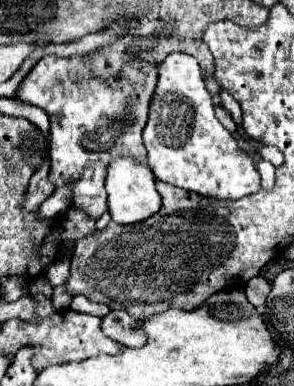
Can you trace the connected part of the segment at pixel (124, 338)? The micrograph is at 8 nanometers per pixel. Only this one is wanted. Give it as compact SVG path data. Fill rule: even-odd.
M109 311L109 315L103 317L103 331L107 337L127 347L143 347L147 343L147 335L139 329L139 321L127 311Z

